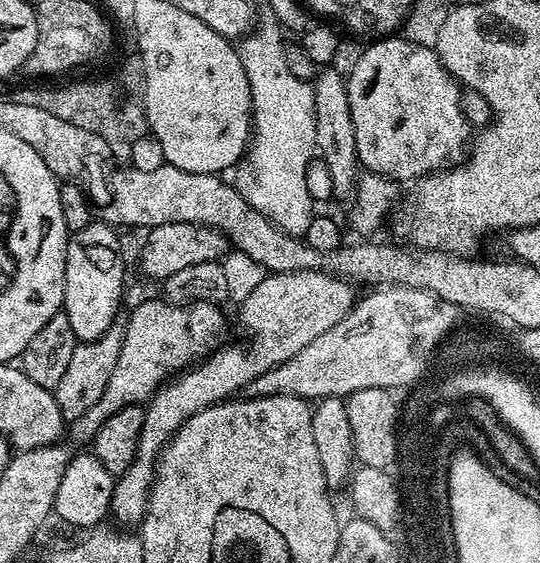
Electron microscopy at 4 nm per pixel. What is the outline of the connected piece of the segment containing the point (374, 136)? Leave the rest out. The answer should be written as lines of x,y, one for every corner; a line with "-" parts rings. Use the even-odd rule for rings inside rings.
383,36
367,46
370,47
355,60
350,74
348,70
350,111
356,128
359,163
369,173
383,174
399,184
413,183
443,167
461,163
472,138
472,125
463,110
463,91
442,67
437,53
403,36

